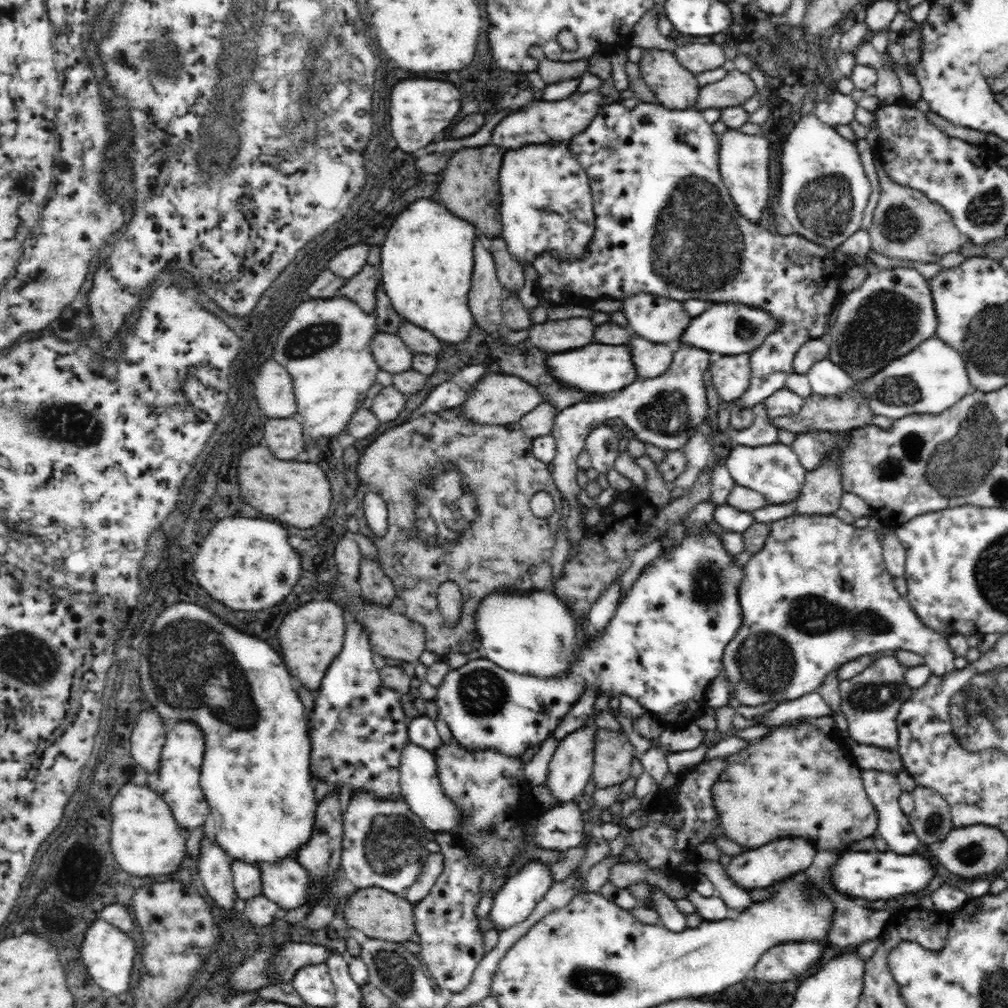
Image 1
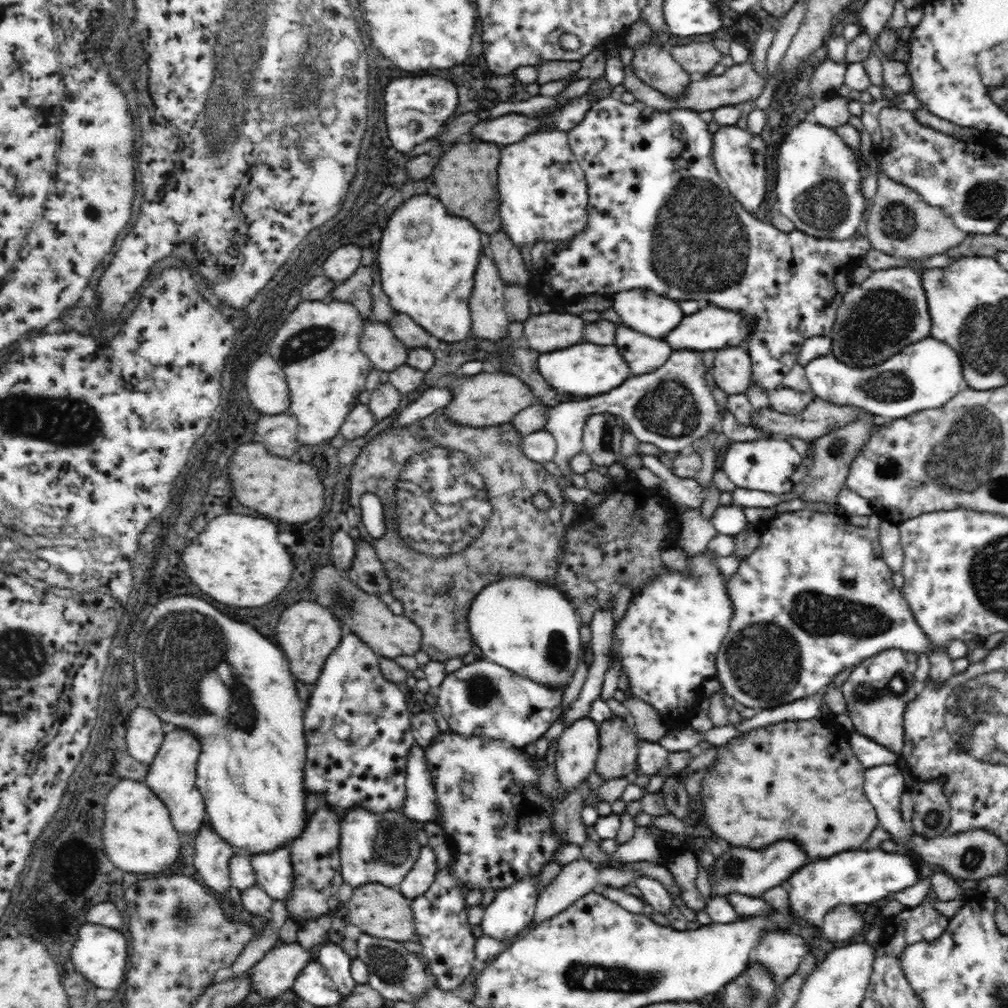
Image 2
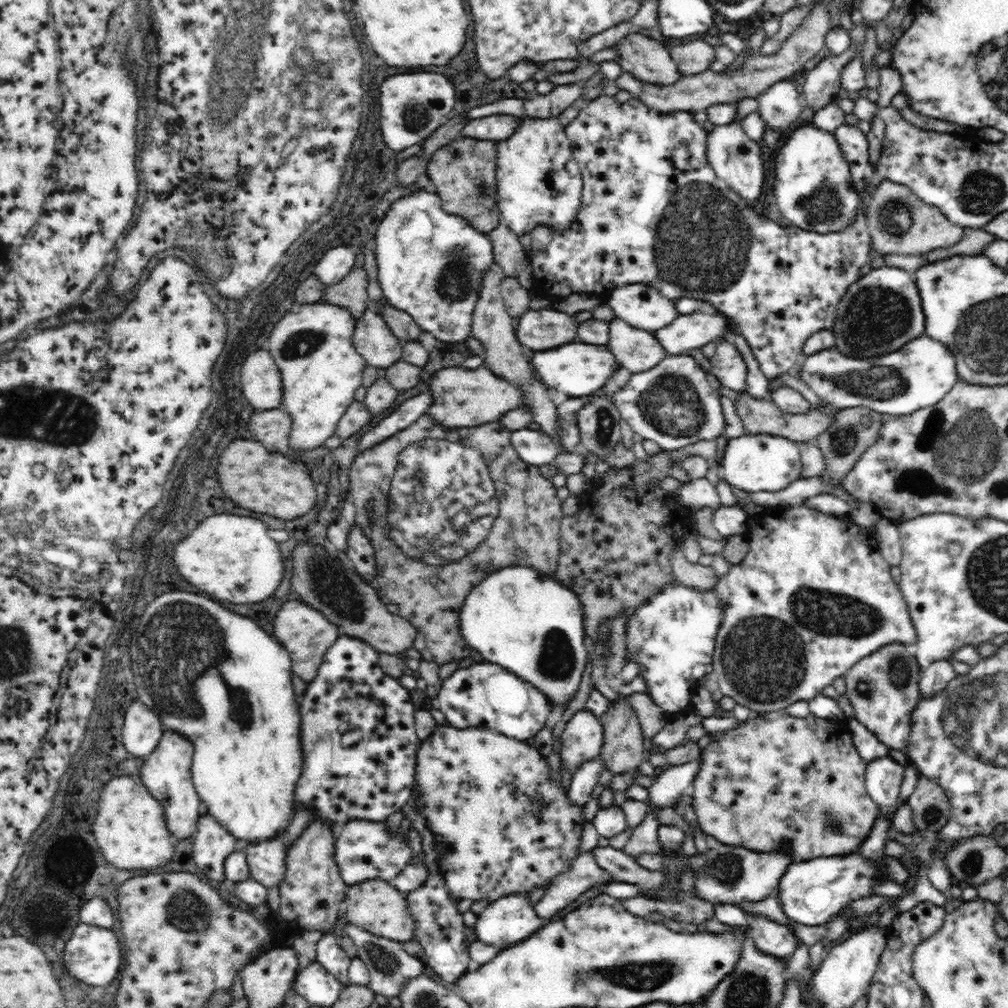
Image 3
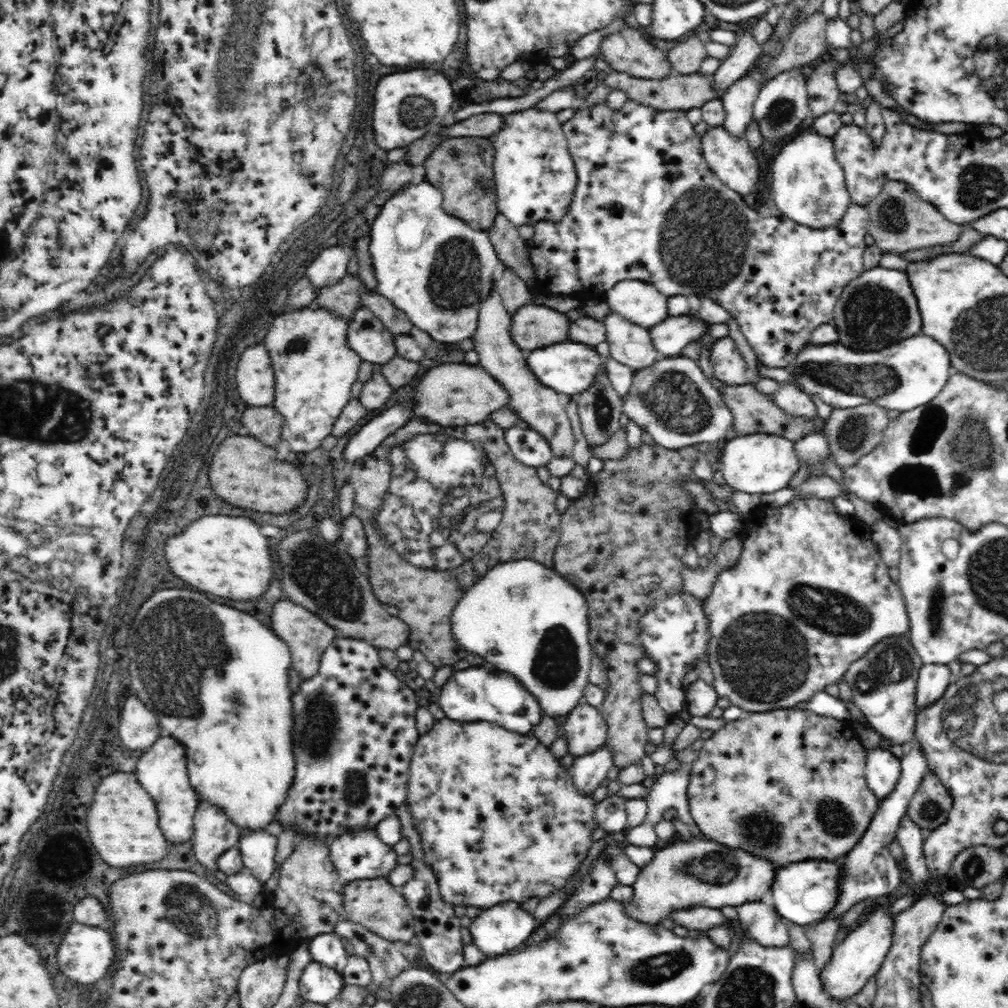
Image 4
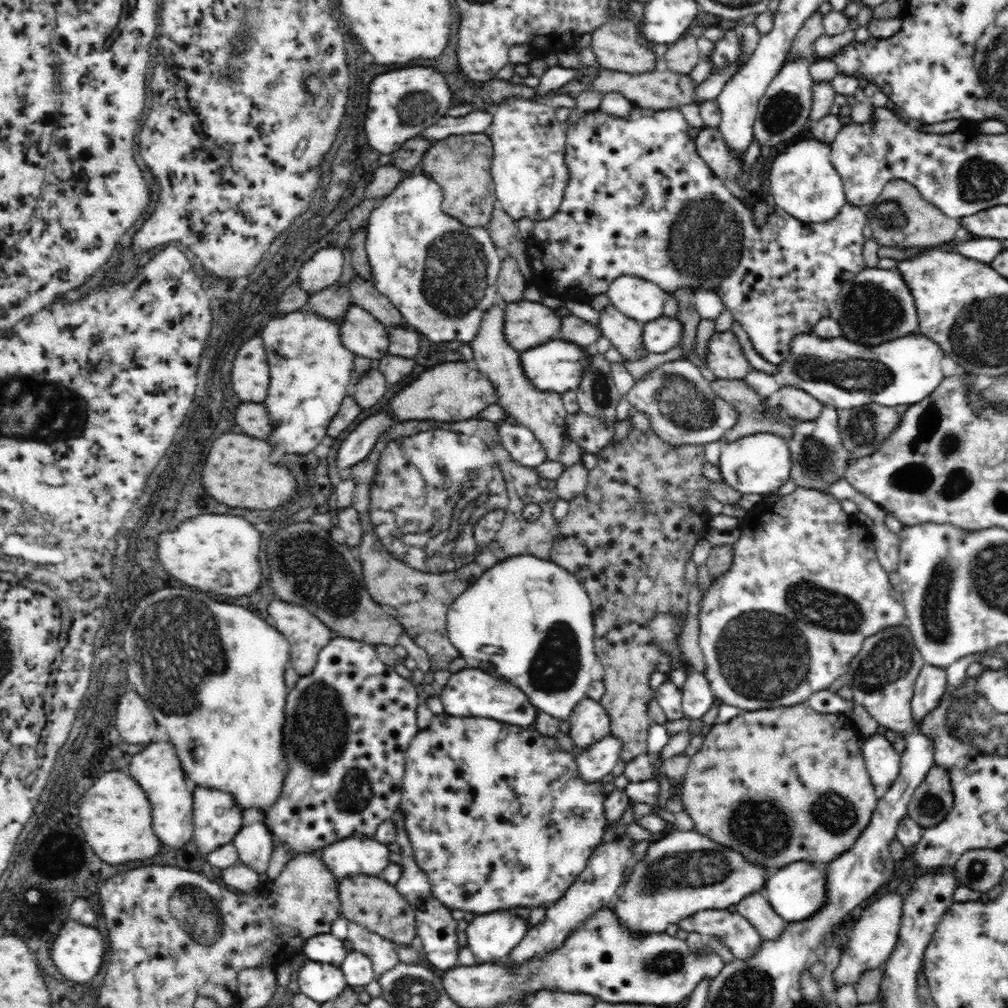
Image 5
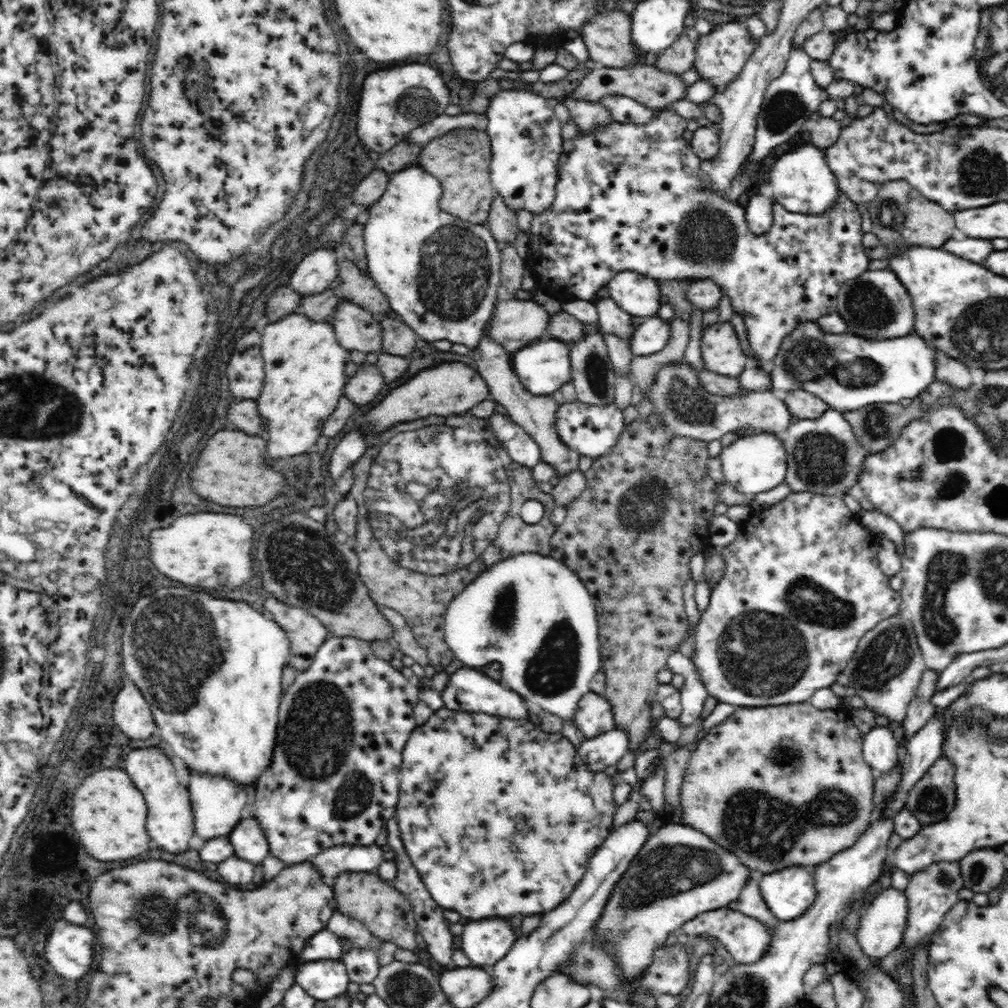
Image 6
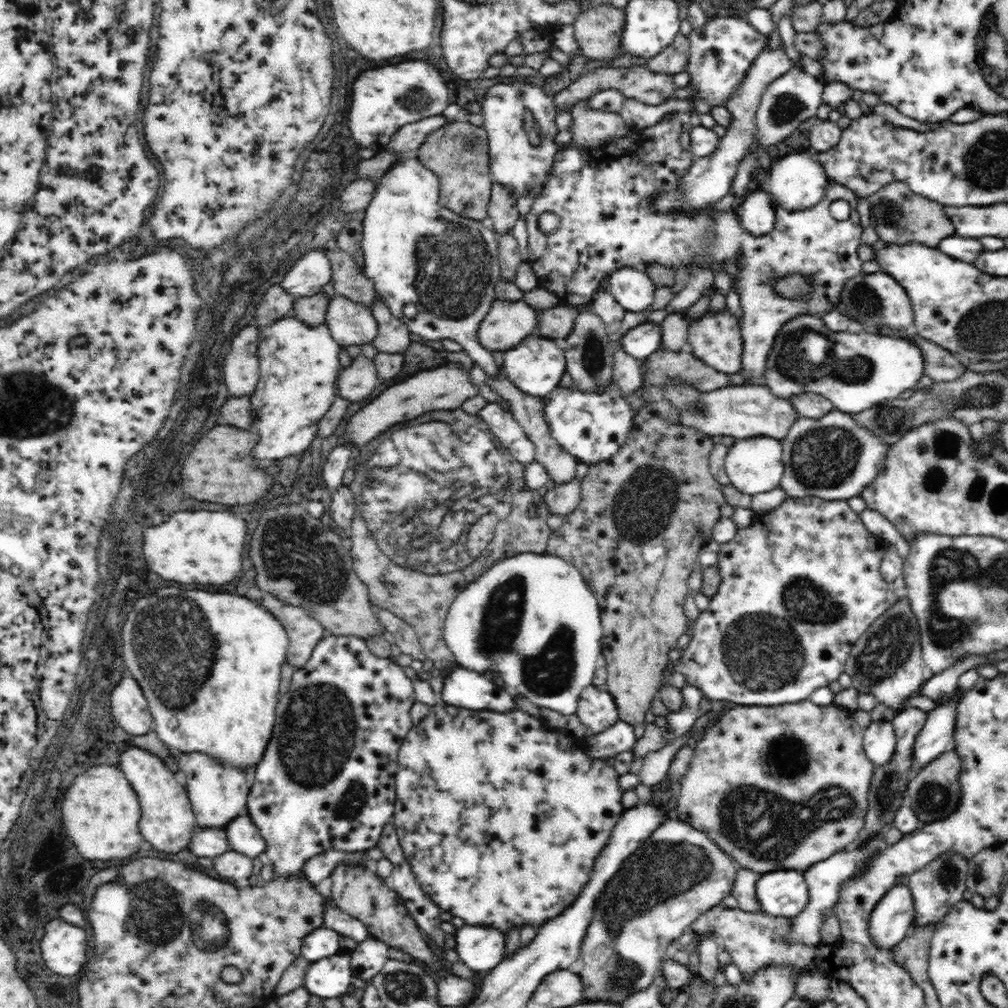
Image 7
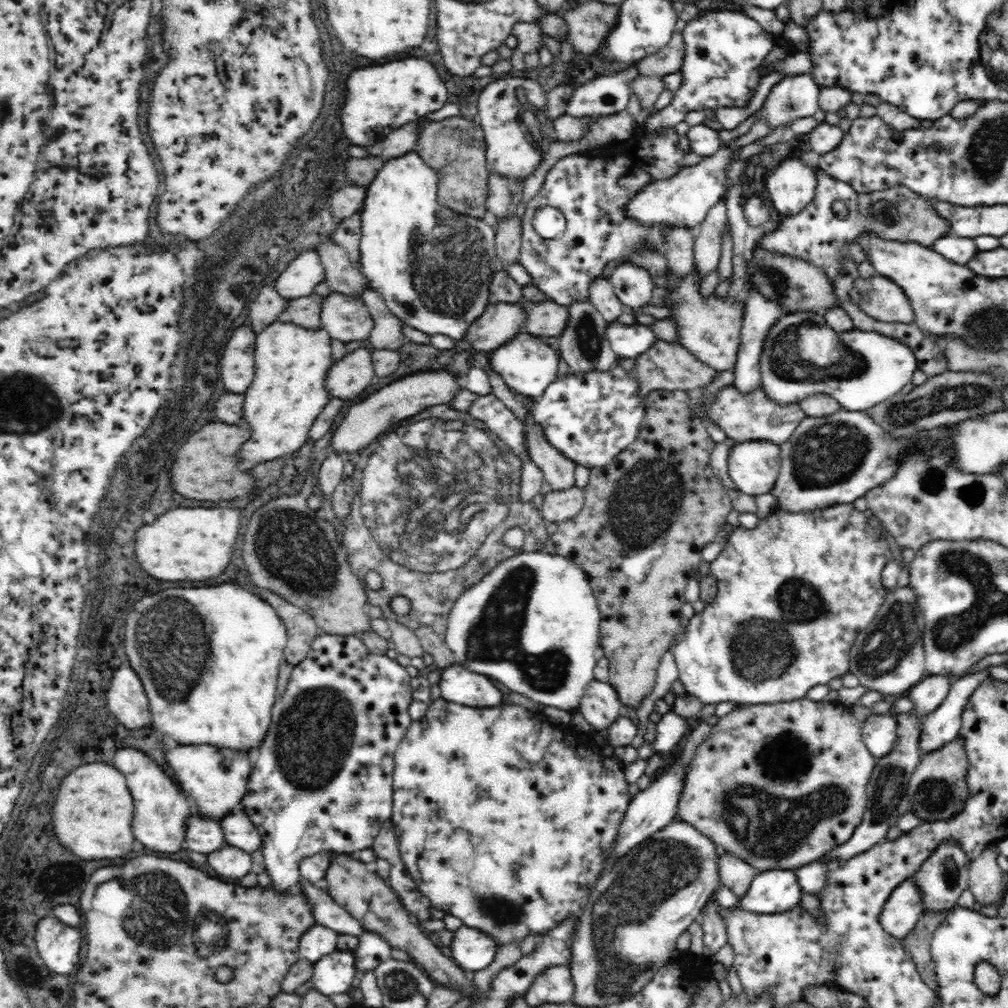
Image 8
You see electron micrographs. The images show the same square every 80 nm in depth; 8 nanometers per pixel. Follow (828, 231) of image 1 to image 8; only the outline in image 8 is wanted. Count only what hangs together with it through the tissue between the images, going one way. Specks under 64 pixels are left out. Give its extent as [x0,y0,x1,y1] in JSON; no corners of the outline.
[762,157,818,216]

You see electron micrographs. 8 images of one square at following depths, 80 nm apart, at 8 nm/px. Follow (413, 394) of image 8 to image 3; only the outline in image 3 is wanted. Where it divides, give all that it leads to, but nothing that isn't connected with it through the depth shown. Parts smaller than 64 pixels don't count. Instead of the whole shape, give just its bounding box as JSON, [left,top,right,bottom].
[427,366,522,430]

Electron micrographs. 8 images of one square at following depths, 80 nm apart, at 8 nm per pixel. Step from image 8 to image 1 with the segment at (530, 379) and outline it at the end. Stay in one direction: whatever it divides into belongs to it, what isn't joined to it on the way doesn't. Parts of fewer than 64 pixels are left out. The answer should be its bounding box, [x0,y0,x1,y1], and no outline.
[547,343,638,392]

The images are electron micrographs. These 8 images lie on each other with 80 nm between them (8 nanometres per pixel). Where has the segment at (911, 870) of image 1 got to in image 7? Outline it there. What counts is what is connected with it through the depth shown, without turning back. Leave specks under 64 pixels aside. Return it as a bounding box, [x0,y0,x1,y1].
[756,869,810,917]

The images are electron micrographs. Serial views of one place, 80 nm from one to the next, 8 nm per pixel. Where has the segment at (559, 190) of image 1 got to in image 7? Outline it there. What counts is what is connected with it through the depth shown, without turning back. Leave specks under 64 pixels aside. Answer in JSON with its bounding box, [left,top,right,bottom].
[480,83,560,202]

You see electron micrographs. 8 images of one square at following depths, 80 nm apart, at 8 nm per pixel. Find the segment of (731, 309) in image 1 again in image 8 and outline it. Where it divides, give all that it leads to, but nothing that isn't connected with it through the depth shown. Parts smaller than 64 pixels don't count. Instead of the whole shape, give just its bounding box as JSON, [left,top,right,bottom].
[607,322,658,359]

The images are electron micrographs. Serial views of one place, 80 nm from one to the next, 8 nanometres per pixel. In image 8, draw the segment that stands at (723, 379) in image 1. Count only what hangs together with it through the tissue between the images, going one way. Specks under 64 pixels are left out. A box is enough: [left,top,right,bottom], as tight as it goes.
[666,274,744,372]

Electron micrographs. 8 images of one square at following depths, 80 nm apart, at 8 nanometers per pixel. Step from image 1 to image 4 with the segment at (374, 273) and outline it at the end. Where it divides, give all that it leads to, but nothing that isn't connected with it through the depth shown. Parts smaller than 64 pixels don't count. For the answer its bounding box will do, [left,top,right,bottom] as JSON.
[314,273,363,320]

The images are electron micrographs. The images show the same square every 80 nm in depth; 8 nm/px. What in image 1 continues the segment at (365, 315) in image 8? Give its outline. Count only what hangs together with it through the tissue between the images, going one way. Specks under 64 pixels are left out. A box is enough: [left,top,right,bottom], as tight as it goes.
[369,331,414,375]

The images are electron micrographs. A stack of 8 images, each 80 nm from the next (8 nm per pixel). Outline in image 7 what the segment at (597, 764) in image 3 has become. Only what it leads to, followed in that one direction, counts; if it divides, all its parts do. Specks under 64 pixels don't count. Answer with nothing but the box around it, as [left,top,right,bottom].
[584,720,637,760]

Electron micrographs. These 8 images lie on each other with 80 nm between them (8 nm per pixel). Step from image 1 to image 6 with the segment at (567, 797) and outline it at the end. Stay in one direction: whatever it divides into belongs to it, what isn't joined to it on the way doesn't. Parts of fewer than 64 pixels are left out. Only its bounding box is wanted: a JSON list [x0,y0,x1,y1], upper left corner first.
[571,691,616,741]

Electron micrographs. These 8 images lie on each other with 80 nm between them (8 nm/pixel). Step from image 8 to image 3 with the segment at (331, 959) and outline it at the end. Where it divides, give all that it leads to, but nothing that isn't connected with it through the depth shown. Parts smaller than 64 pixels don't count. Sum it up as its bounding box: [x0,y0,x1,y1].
[294,962,343,1007]

